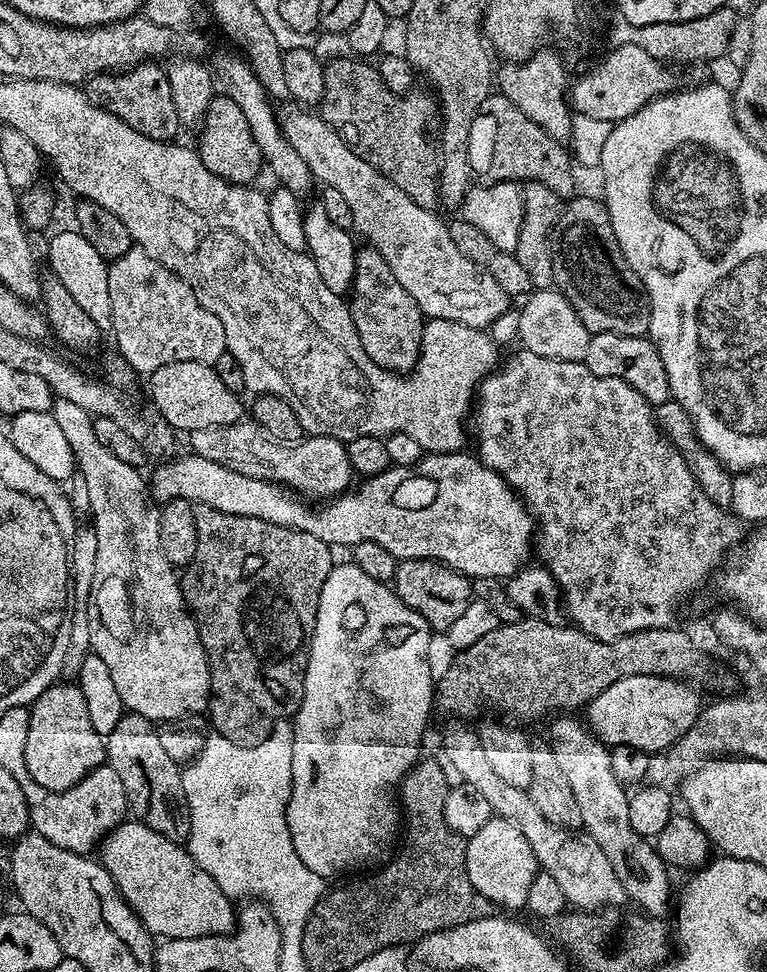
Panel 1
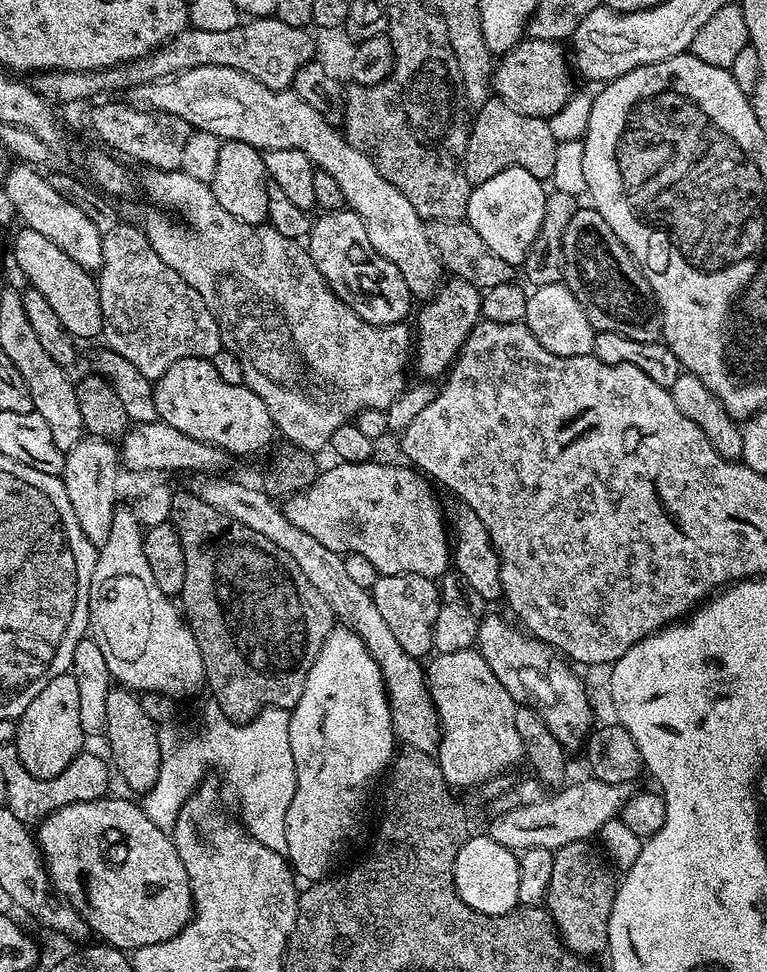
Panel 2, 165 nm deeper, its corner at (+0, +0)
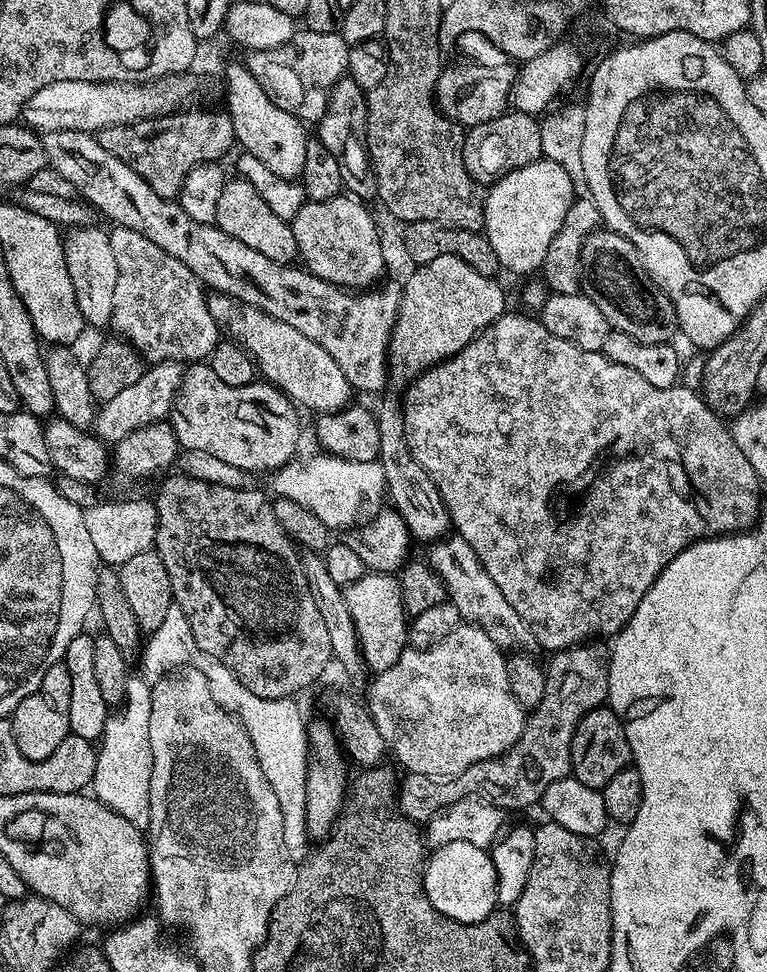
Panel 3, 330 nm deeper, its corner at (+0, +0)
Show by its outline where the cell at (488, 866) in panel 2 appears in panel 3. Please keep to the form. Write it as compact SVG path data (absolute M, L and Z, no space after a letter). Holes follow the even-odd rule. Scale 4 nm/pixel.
M450 842L437 847L427 857L424 866L424 893L430 898L434 910L446 918L454 918L463 924L482 922L498 908L496 871L491 855L470 842Z

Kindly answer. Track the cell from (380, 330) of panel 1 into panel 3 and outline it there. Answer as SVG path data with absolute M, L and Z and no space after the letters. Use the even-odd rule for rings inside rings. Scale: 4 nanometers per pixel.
M350 194L305 201L290 223L299 259L308 271L324 281L349 290L367 289L382 278L380 276L386 269L379 227L367 208L363 201Z

